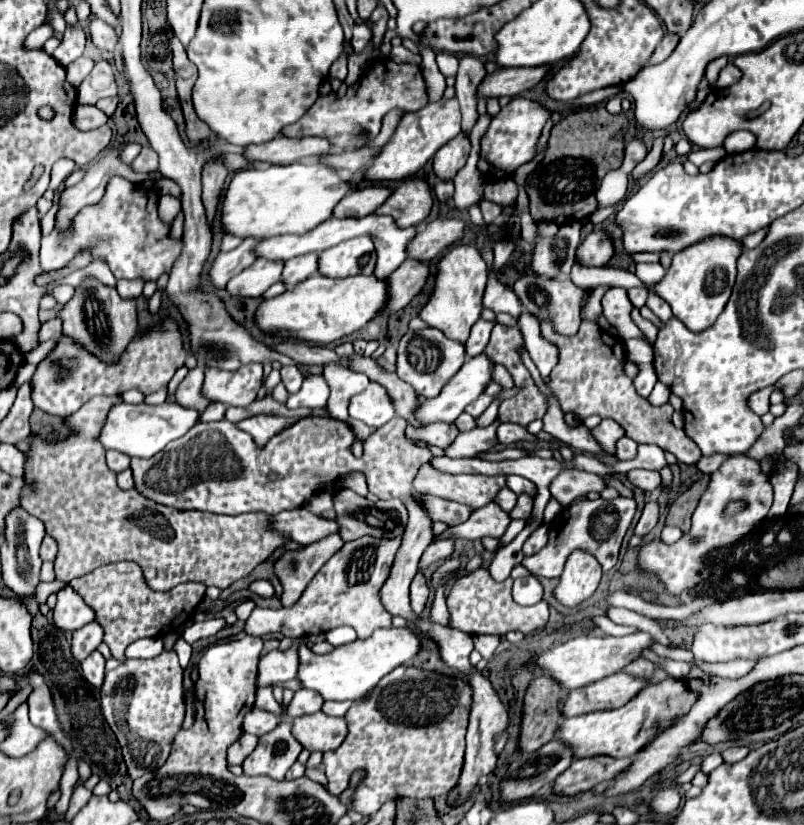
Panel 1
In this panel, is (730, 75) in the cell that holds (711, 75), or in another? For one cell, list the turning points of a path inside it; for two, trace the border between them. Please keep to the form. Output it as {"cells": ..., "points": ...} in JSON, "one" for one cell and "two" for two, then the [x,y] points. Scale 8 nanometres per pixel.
{"cells":"two","points":[[716,88],[716,83],[718,81],[720,72],[731,61]]}

